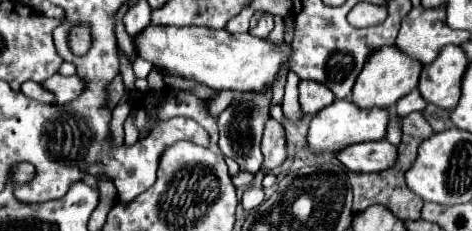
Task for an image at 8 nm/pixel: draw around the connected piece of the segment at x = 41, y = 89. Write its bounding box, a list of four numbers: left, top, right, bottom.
[21,81,55,105]

